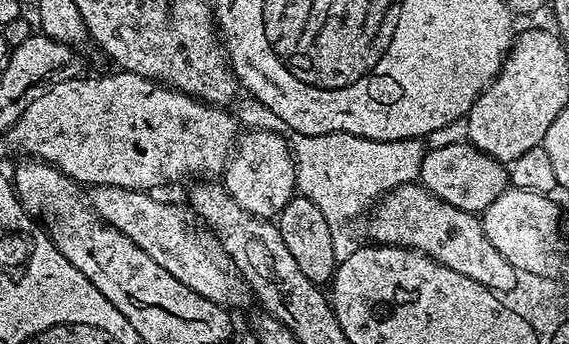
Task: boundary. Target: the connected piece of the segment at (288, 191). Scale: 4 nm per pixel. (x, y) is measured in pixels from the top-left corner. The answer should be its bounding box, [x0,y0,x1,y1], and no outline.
[221,130,296,219]

